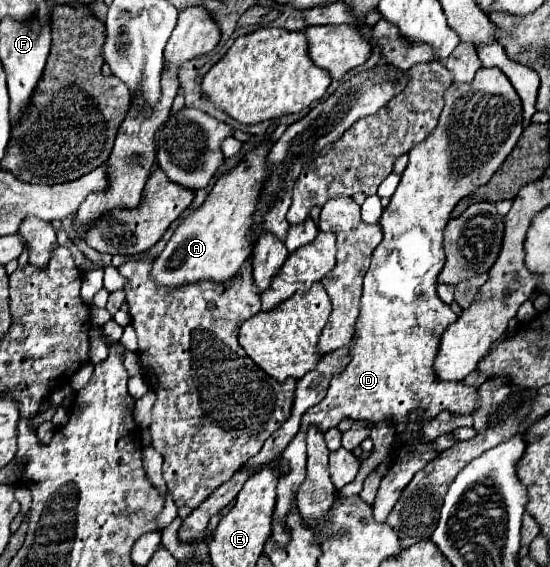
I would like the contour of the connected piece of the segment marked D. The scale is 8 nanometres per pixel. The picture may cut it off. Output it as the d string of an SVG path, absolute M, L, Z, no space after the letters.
M480 68L470 84L452 84L444 94L444 110L440 114L436 130L420 144L416 144L408 156L410 162L402 174L402 180L396 192L390 198L390 204L384 208L380 226L382 226L382 242L372 252L370 268L364 276L364 294L360 298L360 314L354 324L354 338L350 342L350 362L342 374L336 374L330 380L328 392L322 402L312 406L304 416L298 434L290 440L290 444L280 454L280 462L288 464L288 472L282 472L276 486L276 510L272 516L272 540L274 548L284 548L290 542L290 530L286 526L286 516L292 512L294 496L298 484L306 478L306 430L308 426L316 426L320 432L328 428L336 428L340 420L386 420L392 418L398 428L404 428L408 420L408 412L414 408L424 408L424 420L434 418L440 410L450 410L458 414L470 414L476 408L476 388L464 386L462 382L438 382L432 370L434 356L438 352L442 332L456 322L456 314L444 304L436 294L436 278L444 266L444 248L442 248L442 232L450 218L452 208L468 194L472 194L478 186L486 184L492 174L500 168L506 156L518 142L522 134L522 102L512 88L510 80L498 68Z

